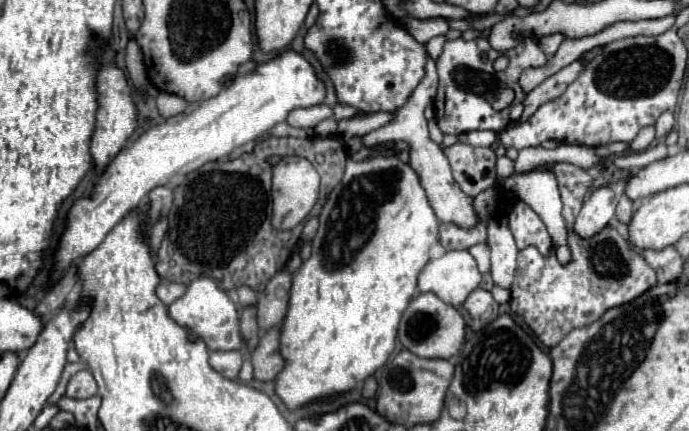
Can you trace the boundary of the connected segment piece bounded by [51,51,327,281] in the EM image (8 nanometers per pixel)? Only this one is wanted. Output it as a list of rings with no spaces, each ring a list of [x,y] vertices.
[[[285,51],[285,53],[277,55],[271,61],[265,61],[261,65],[257,65],[251,73],[237,77],[227,87],[223,87],[215,97],[205,99],[205,101],[189,103],[185,113],[169,117],[165,123],[145,131],[137,141],[133,141],[131,145],[127,145],[125,149],[119,151],[119,155],[109,163],[105,173],[97,177],[93,191],[87,197],[75,201],[75,205],[71,207],[69,219],[67,219],[67,229],[65,229],[65,233],[61,237],[61,243],[59,243],[59,249],[55,253],[55,271],[51,273],[51,281],[57,281],[65,273],[65,269],[69,265],[81,261],[87,253],[91,253],[105,239],[105,235],[129,211],[139,207],[139,203],[145,199],[145,195],[153,187],[167,185],[175,175],[187,175],[189,171],[195,171],[195,169],[199,169],[201,165],[205,165],[209,161],[217,161],[217,159],[227,157],[233,149],[243,147],[245,143],[249,143],[249,141],[257,139],[259,135],[271,131],[275,125],[287,121],[287,115],[291,111],[307,109],[307,107],[315,107],[315,105],[323,103],[325,95],[327,95],[327,87],[317,77],[315,67],[301,53]]]

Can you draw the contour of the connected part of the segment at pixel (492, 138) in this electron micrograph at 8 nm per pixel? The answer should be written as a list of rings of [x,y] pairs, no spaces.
[[[469,131],[458,135],[458,142],[468,143],[473,147],[491,147],[497,143],[497,133],[495,131]]]

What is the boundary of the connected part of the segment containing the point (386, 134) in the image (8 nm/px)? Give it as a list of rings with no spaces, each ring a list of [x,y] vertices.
[[[427,57],[425,77],[417,85],[417,89],[409,95],[405,105],[401,105],[399,109],[393,111],[391,123],[365,135],[365,145],[375,145],[379,141],[391,141],[391,139],[405,141],[409,145],[409,155],[411,155],[409,163],[411,163],[413,171],[419,175],[421,185],[423,185],[423,189],[429,197],[429,203],[431,203],[435,215],[439,217],[439,221],[457,223],[459,227],[473,227],[473,223],[477,223],[477,215],[473,215],[473,205],[471,205],[473,199],[457,187],[457,183],[453,181],[453,175],[449,175],[449,163],[447,163],[441,147],[437,143],[433,143],[427,133],[427,119],[423,115],[423,111],[433,101],[435,93],[437,93],[437,69],[435,69],[435,61],[431,57]]]

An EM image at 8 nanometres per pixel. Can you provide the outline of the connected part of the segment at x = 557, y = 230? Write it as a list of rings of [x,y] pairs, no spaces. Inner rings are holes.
[[[547,163],[547,165],[541,165],[533,171],[527,171],[527,173],[515,173],[509,179],[505,179],[505,189],[509,191],[509,197],[527,203],[539,215],[539,219],[545,223],[545,227],[551,235],[551,245],[555,249],[555,257],[559,259],[561,265],[569,265],[571,263],[571,249],[567,245],[569,231],[567,231],[565,219],[561,215],[561,193],[559,193],[559,185],[557,185],[557,175],[553,173],[551,167],[553,165]]]

